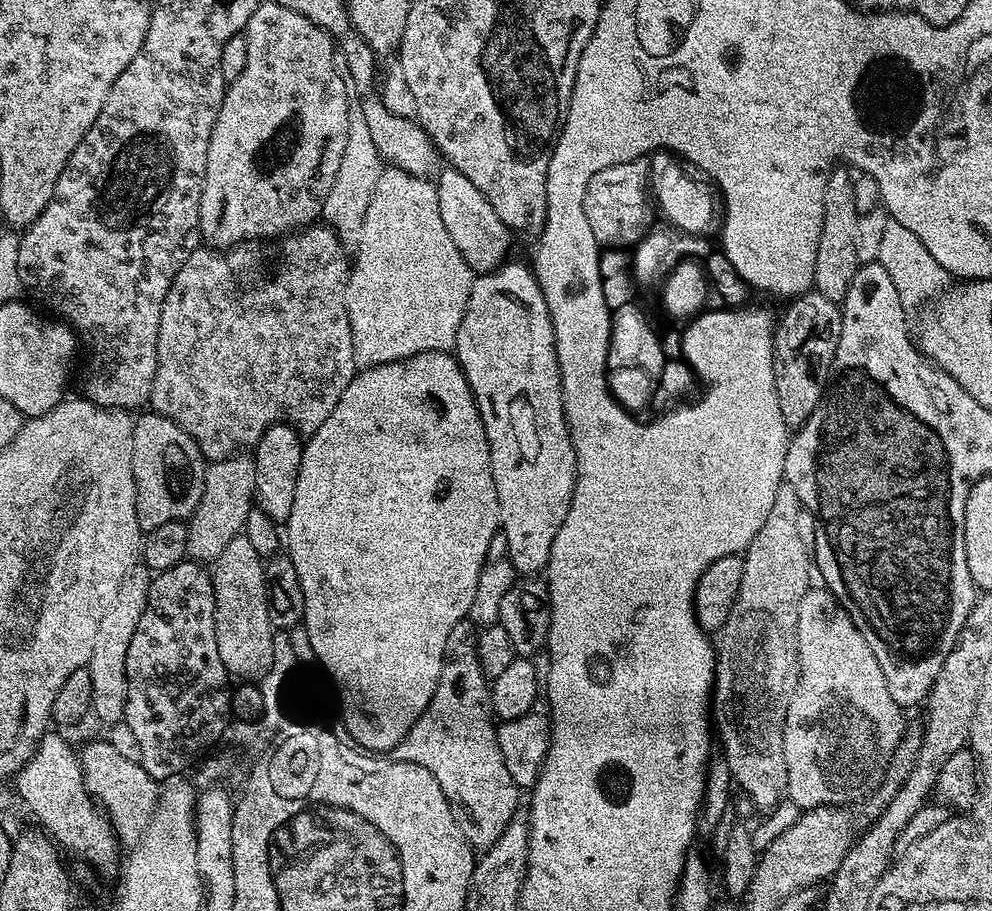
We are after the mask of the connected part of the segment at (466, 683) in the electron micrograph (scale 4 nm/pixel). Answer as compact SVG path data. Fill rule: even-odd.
M467 618L460 620L458 626L450 630L450 638L446 638L444 647L444 665L434 694L425 706L424 713L408 727L408 733L391 748L390 756L392 760L405 760L417 764L434 774L438 786L442 786L442 794L448 800L460 832L468 839L473 849L483 850L499 838L502 830L506 830L508 823L517 815L516 803L519 802L522 792L517 788L514 778L510 778L510 770L506 770L506 762L502 762L502 750L498 750L497 721L492 711L490 681L478 662L477 635L476 625Z

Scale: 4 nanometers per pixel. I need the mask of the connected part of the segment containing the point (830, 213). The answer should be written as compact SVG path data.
M844 166L833 168L828 175L822 198L822 230L816 243L814 258L812 283L815 291L837 302L843 302L846 298L846 290L850 290L850 282L861 265L858 250L854 250L854 233L858 231L861 212L854 206L853 179L853 173Z

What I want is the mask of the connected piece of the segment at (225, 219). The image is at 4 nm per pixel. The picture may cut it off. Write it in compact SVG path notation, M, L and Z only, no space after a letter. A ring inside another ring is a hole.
M262 2L256 7L254 14L250 14L248 27L244 29L242 35L246 38L246 66L242 70L242 74L238 74L238 78L234 78L225 87L224 101L218 110L218 118L214 122L210 134L210 146L206 154L206 174L204 175L204 185L200 195L200 226L198 232L205 245L217 250L233 248L236 244L249 241L259 241L261 238L279 238L311 225L315 221L312 219L317 219L321 215L323 203L326 202L327 195L330 194L330 188L334 185L338 164L346 147L347 126L350 119L350 112L348 112L348 92L350 96L350 88L342 72L342 77L340 77L340 72L336 69L338 56L334 51L333 37L315 25L309 18L275 2L269 2L269 4L268 2Z

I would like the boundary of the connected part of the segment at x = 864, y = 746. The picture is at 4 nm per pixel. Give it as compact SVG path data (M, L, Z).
M809 588L802 598L802 606L798 606L798 658L800 659L800 681L794 690L794 698L790 698L790 706L786 710L786 722L784 723L784 749L786 750L786 778L788 779L787 799L792 799L800 810L835 806L852 806L855 800L863 796L872 796L877 791L887 773L888 763L894 754L899 740L904 736L906 723L902 713L902 705L890 698L890 690L886 686L886 678L878 666L878 658L870 650L866 638L854 626L847 612L841 608L836 597L824 588Z

